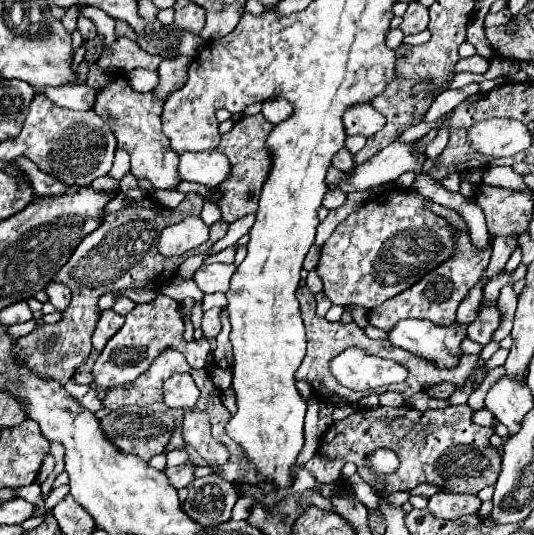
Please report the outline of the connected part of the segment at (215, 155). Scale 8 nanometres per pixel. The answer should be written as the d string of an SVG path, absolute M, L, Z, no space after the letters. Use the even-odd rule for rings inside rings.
M217 149L181 155L179 175L185 181L195 181L207 187L217 187L221 181L225 181L225 177L229 177L229 173L231 173L229 159Z

